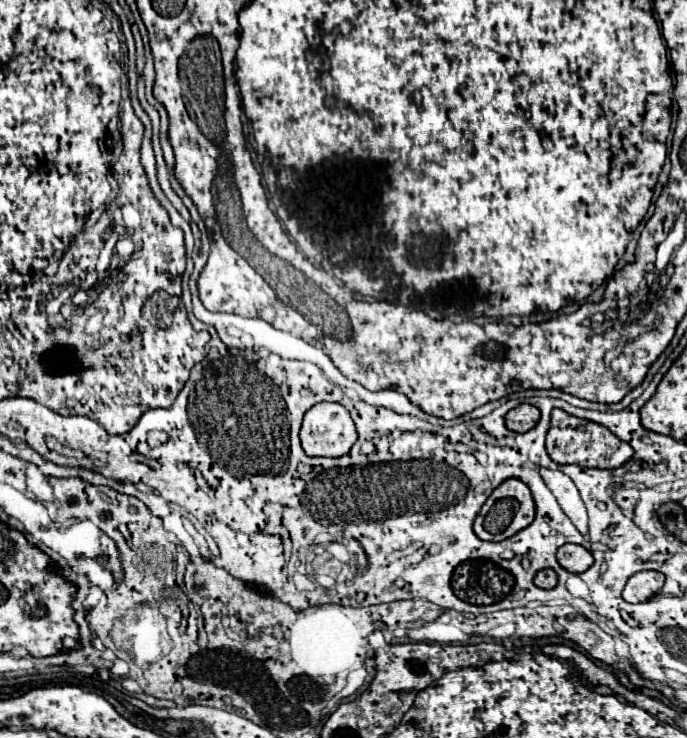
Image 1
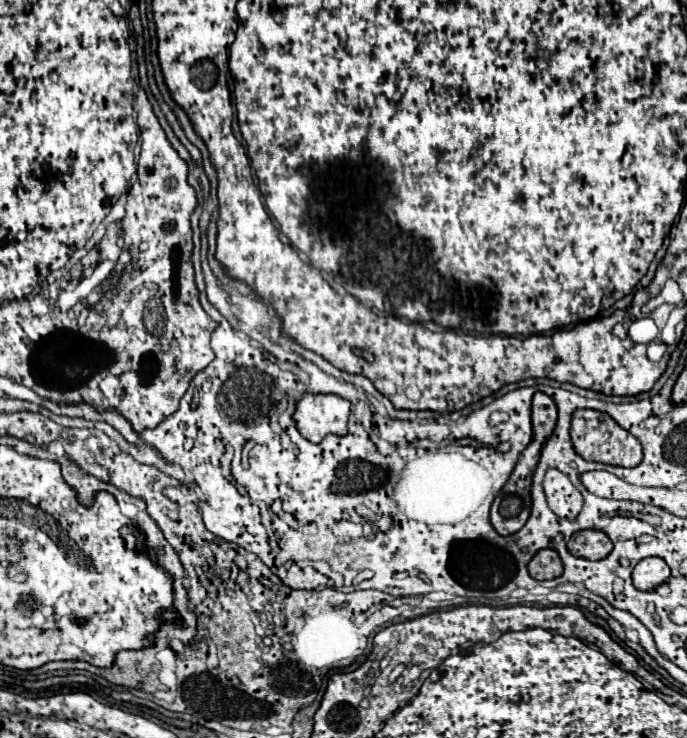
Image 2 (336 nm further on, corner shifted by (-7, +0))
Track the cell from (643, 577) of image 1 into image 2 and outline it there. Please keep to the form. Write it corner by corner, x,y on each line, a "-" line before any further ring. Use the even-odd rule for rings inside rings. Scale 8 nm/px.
646,557
636,563
632,579
636,589
652,591
670,579
670,567
660,557

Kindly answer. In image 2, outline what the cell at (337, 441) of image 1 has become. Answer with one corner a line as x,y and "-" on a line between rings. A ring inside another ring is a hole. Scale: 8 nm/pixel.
304,393
302,399
296,401
296,411
292,417
298,431
308,441
320,443
328,433
348,433
350,401
332,393

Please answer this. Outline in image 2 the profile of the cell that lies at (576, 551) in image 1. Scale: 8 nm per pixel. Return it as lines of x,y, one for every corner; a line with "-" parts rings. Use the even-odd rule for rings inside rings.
586,529
572,535
568,551
584,559
604,559
612,551
612,541
598,529

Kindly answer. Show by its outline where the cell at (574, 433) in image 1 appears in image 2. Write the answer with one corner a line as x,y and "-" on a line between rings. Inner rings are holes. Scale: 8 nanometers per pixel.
578,409
572,415
572,443
580,457
586,461
600,461
608,465
620,465
620,467
636,467
642,461
642,445
640,441
622,429
608,413
592,411
592,409

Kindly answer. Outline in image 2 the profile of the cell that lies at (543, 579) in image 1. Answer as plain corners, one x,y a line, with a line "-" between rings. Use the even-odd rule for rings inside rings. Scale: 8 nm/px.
540,549
532,557
532,561
528,565
528,571
538,581
554,579
554,577
562,575
562,561
560,561
560,557
556,555
554,549

